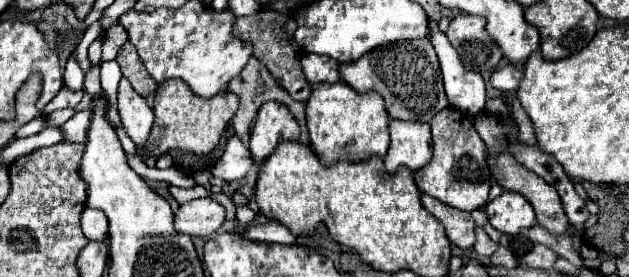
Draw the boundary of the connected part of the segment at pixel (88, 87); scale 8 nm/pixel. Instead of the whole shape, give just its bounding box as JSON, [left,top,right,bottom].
[84,67,102,95]

